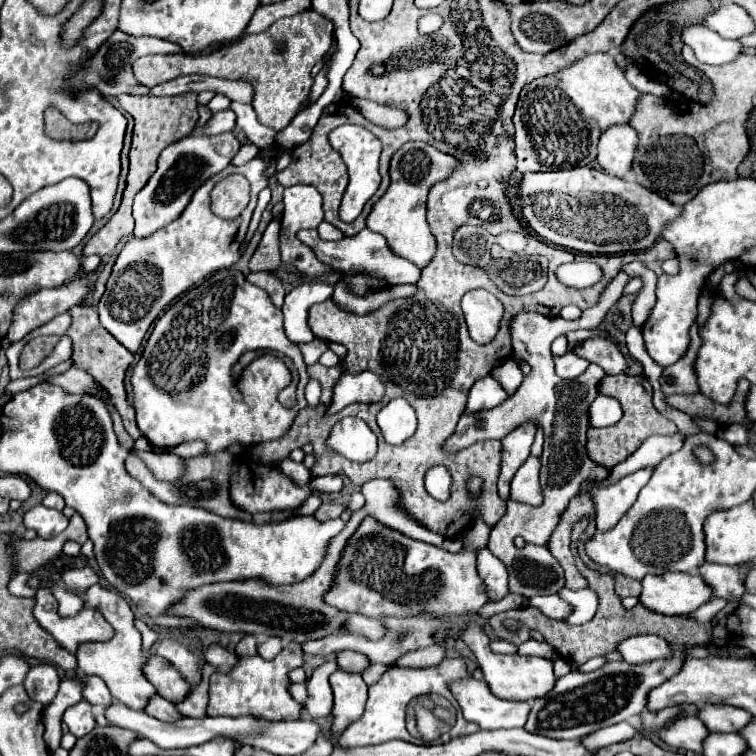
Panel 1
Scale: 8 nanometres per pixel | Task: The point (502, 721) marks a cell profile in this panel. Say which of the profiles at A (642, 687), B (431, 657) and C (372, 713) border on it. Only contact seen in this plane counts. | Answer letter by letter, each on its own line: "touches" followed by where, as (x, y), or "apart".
A: touches (528, 715)
B: apart
C: touches (465, 718)

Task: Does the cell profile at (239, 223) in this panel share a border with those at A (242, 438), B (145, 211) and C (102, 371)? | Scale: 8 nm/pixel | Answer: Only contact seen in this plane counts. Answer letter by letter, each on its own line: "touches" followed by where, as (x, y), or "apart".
A: touches (210, 275)
B: touches (185, 206)
C: touches (111, 334)

